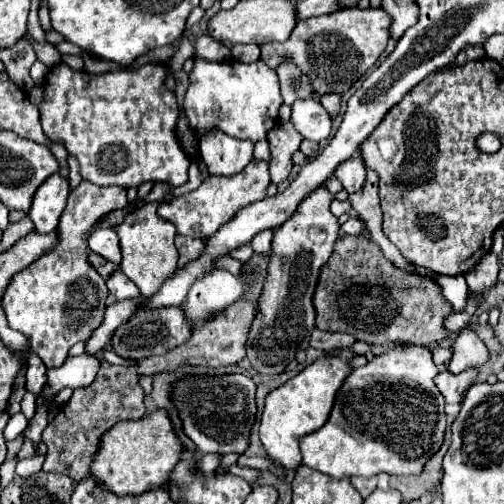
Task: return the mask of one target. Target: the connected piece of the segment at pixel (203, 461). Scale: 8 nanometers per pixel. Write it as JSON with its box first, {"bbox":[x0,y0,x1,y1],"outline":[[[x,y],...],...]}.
{"bbox":[198,453,222,473],"outline":[[[218,453],[202,455],[198,461],[198,471],[200,473],[214,473],[216,469],[220,469],[220,463],[222,463],[222,455],[218,455]]]}

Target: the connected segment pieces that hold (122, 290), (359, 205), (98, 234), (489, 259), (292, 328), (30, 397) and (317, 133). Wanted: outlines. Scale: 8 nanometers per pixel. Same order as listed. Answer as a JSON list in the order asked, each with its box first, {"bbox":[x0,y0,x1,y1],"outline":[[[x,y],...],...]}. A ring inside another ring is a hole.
[{"bbox":[106,271,140,301],"outline":[[[122,271],[112,273],[112,275],[108,277],[106,285],[108,285],[108,291],[116,297],[116,301],[124,301],[124,299],[136,299],[136,297],[140,297],[138,287],[136,287],[130,279],[126,279],[126,275],[122,275]]]},{"bbox":[350,169,414,271],"outline":[[[368,169],[368,181],[366,187],[362,189],[362,193],[354,193],[350,195],[350,203],[354,207],[354,211],[366,221],[368,233],[372,237],[372,241],[382,249],[384,257],[394,263],[400,269],[406,271],[414,271],[412,265],[408,265],[400,251],[388,241],[388,237],[382,233],[382,211],[380,211],[380,197],[378,197],[378,173],[374,173],[372,169]]]},{"bbox":[88,227,120,263],"outline":[[[106,227],[106,229],[98,229],[92,233],[90,241],[88,241],[88,247],[90,251],[102,255],[104,259],[112,261],[112,263],[120,263],[120,245],[118,245],[118,235],[112,227]]]},{"bbox":[466,251,498,293],"outline":[[[492,251],[478,263],[478,267],[474,267],[474,271],[470,271],[470,275],[466,275],[470,293],[480,293],[492,287],[496,279],[498,279],[498,255]]]},{"bbox":[246,185,340,375],"outline":[[[318,185],[318,189],[302,199],[296,213],[274,231],[266,279],[258,297],[258,315],[252,321],[246,339],[246,357],[258,373],[278,375],[298,351],[310,347],[316,317],[312,297],[318,287],[322,263],[328,261],[340,231],[338,217],[330,211],[332,201],[334,195],[326,189],[326,185]]]},{"bbox":[22,391,36,419],"outline":[[[30,391],[22,399],[22,413],[26,415],[26,419],[32,419],[36,413],[36,395]]]},{"bbox":[292,99,332,143],"outline":[[[298,99],[292,105],[292,125],[294,129],[308,141],[320,143],[330,135],[332,119],[326,113],[326,109],[320,105],[318,99]]]}]

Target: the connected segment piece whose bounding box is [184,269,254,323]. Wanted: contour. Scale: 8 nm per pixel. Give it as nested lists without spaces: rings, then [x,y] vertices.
[[[214,269],[206,279],[200,279],[190,287],[190,295],[186,295],[184,313],[192,323],[206,321],[208,315],[224,311],[228,305],[236,303],[242,295],[242,287],[248,279],[254,275],[248,275],[242,269],[240,277],[230,275],[228,271]]]

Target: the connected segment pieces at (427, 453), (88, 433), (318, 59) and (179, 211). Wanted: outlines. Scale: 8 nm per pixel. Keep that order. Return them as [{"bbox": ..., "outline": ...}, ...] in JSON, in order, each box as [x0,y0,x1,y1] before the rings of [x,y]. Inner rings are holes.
[{"bbox":[300,343,446,479],"outline":[[[412,343],[390,347],[368,361],[364,367],[352,369],[350,375],[344,379],[346,383],[342,383],[336,393],[336,401],[326,425],[300,439],[302,463],[334,479],[352,475],[374,477],[378,473],[420,475],[426,461],[442,447],[446,431],[446,401],[436,389],[436,375],[438,369],[432,361],[430,349]]]},{"bbox":[42,363,144,483],"outline":[[[102,363],[92,385],[74,389],[66,405],[58,409],[54,421],[44,429],[42,441],[48,445],[44,471],[58,471],[68,475],[74,483],[88,475],[92,455],[98,451],[100,437],[124,419],[144,417],[144,391],[138,385],[138,373],[132,367],[116,367]]]},{"bbox":[260,7,390,97],"outline":[[[344,7],[324,17],[310,17],[298,21],[292,37],[286,43],[266,43],[260,47],[260,61],[278,69],[282,63],[296,65],[304,75],[308,75],[312,91],[316,97],[328,93],[346,93],[370,67],[376,65],[378,57],[384,53],[390,39],[388,27],[390,17],[382,9],[358,9]]]},{"bbox":[158,161,270,239],"outline":[[[252,161],[248,167],[242,169],[242,173],[234,177],[212,177],[208,175],[202,185],[182,197],[174,197],[172,201],[162,201],[158,205],[158,215],[170,223],[176,225],[180,235],[188,237],[198,237],[198,239],[208,239],[218,231],[222,223],[232,219],[236,211],[246,207],[252,201],[260,201],[266,197],[266,187],[270,185],[270,175],[268,175],[268,163],[266,161]]]}]

